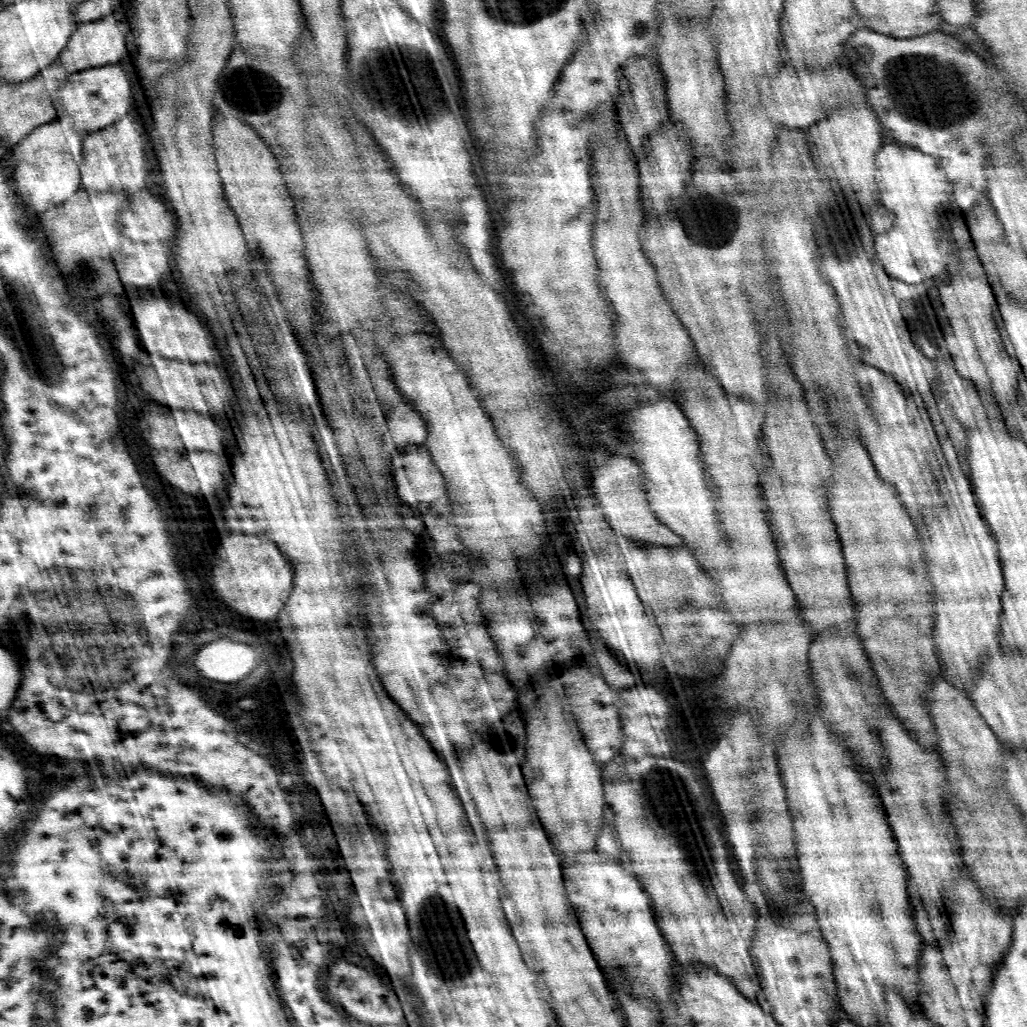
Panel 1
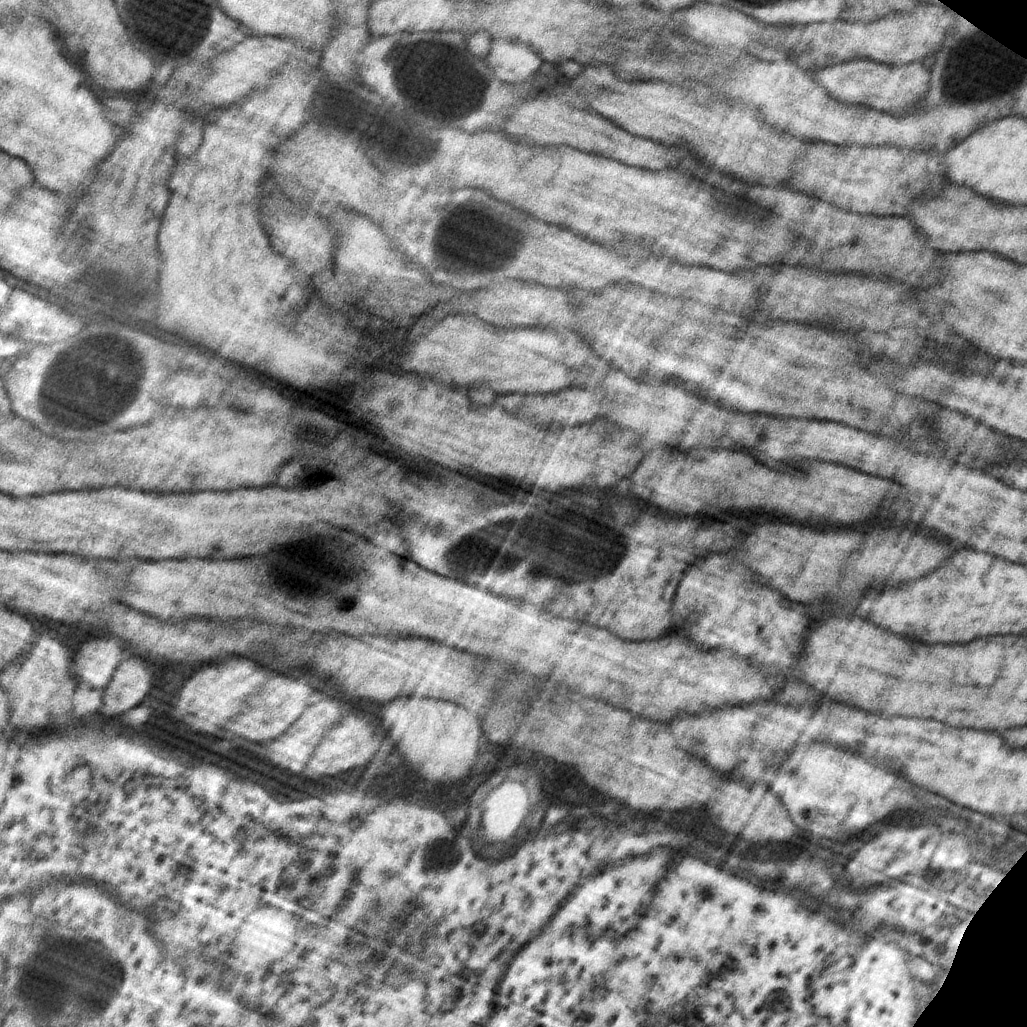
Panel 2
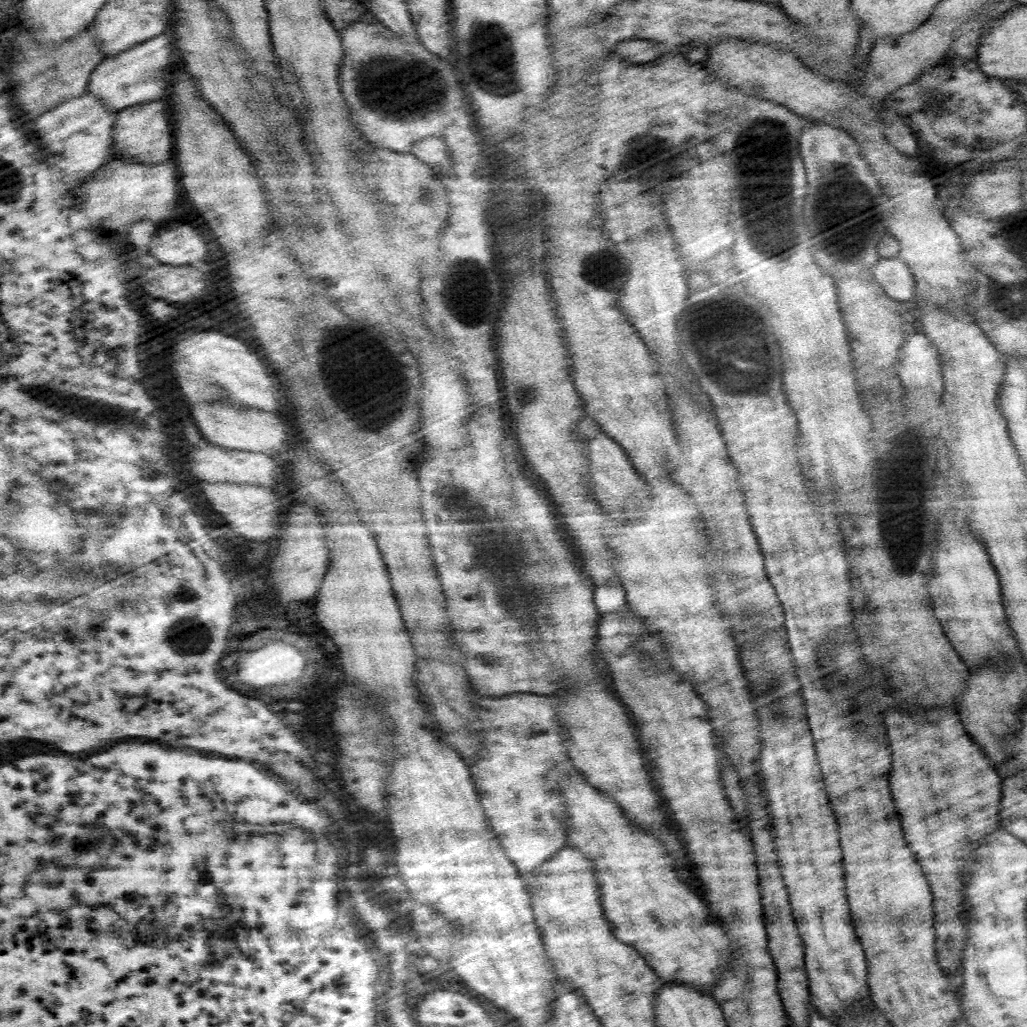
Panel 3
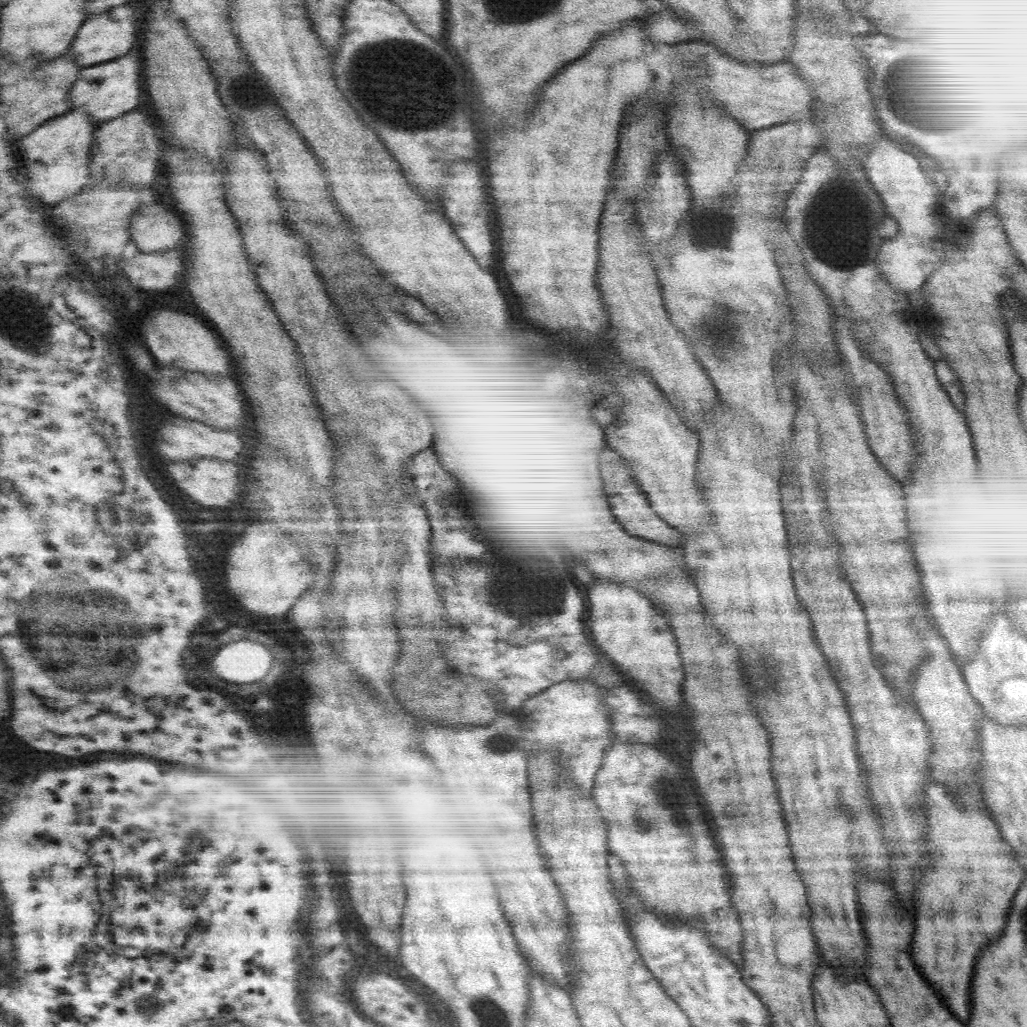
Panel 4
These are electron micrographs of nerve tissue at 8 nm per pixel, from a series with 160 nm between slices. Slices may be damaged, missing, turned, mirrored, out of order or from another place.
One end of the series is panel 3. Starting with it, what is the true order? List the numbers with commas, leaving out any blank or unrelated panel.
3, 2, 4, 1

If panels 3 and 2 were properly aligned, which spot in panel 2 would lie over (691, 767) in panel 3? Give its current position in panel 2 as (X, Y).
(822, 497)

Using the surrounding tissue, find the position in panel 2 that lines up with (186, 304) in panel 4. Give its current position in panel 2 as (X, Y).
(162, 680)

